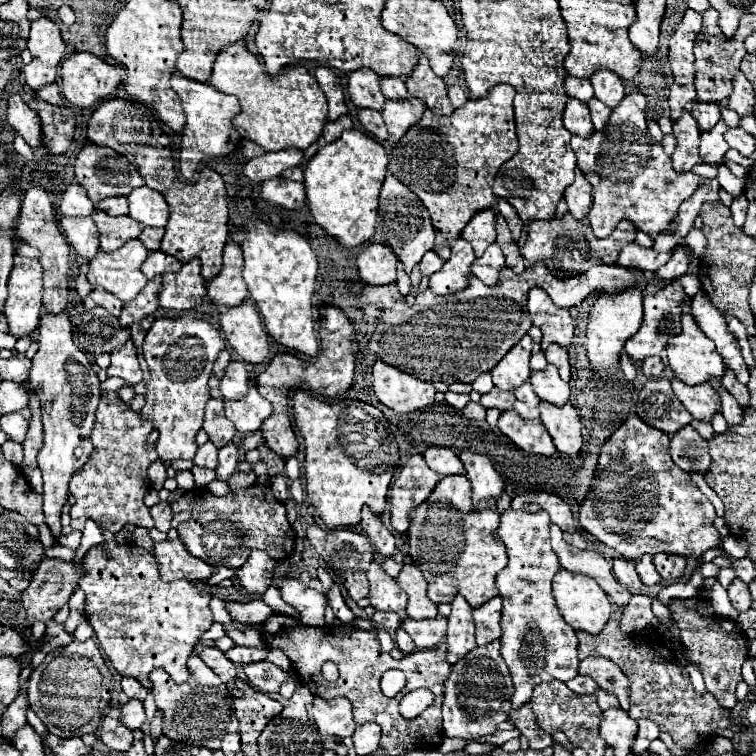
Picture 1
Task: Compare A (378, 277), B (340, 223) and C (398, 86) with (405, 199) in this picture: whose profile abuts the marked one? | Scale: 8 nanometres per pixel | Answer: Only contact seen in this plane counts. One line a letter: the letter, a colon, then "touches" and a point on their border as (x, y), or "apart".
A: touches (393, 252)
B: touches (378, 200)
C: apart

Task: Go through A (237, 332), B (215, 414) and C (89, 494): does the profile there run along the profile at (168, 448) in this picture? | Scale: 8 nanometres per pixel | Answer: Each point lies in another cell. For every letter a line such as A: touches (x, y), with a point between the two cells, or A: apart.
A: touches (223, 337)
B: touches (203, 412)
C: touches (145, 420)

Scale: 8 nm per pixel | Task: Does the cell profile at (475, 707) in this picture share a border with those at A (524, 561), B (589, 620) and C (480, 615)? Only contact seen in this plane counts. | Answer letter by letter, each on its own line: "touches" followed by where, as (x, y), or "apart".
A: touches (508, 671)
B: apart
C: touches (487, 643)

